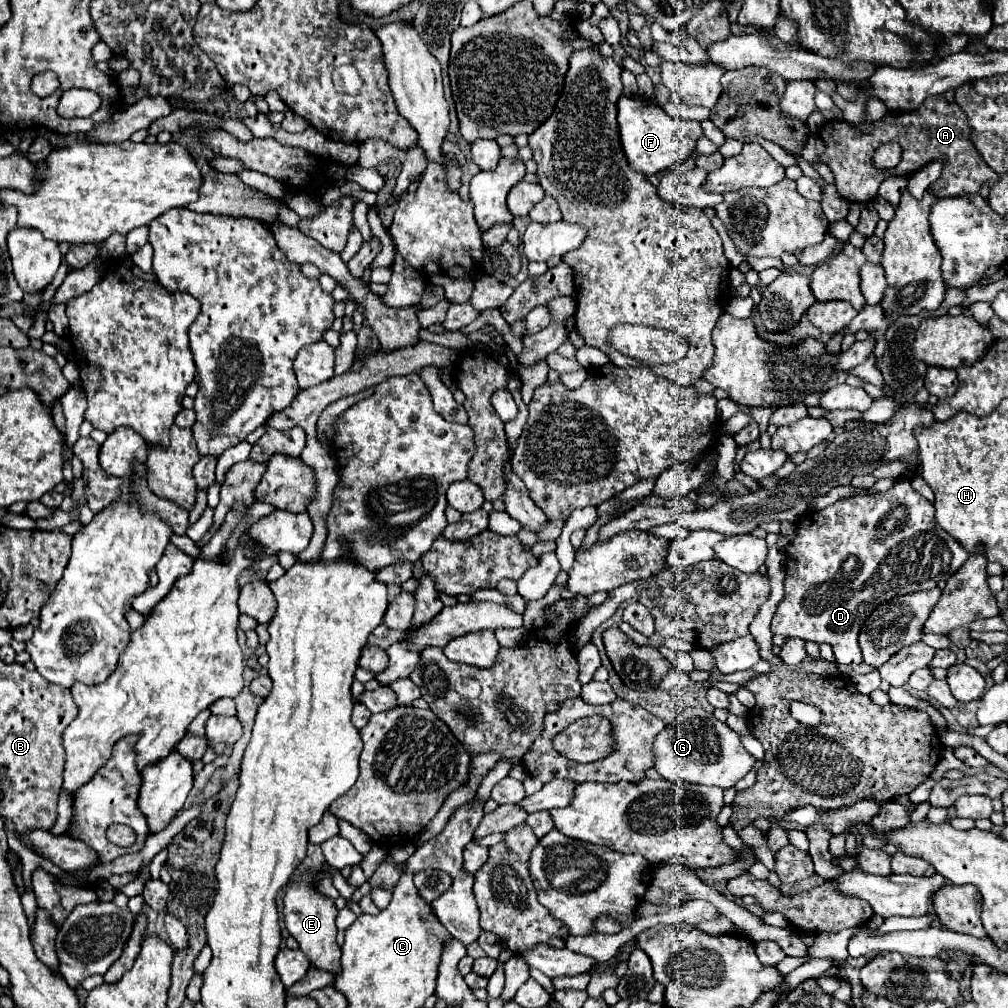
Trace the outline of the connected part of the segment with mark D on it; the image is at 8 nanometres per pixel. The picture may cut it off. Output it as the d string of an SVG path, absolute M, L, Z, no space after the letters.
M898 479L886 493L872 497L848 497L822 509L808 511L798 521L796 537L786 545L784 599L772 617L772 633L798 637L814 643L828 643L840 663L862 663L858 633L868 615L884 601L898 595L934 589L938 581L952 577L968 559L968 551L936 525L934 505L916 493L910 479Z

